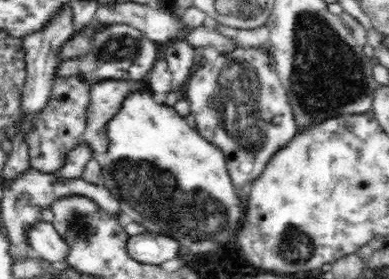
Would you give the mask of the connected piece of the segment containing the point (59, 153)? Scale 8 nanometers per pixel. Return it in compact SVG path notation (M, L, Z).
M53 77L53 86L48 103L42 111L34 116L32 129L26 135L28 154L30 154L30 169L55 173L62 169L67 162L67 155L72 149L84 141L87 123L87 107L89 104L89 91L91 86L85 81L74 78Z

